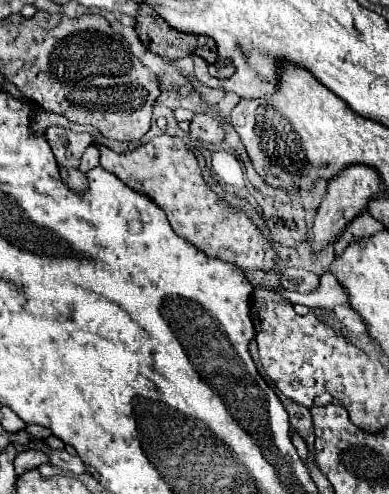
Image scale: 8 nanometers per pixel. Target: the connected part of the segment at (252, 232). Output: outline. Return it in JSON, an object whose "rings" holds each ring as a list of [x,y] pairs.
{"rings":[[[161,135],[131,153],[115,153],[105,145],[97,147],[101,153],[101,167],[117,175],[125,185],[153,199],[165,211],[179,237],[187,239],[207,255],[235,263],[241,269],[275,269],[275,253],[269,241],[245,213],[229,207],[207,187],[195,155],[185,147],[183,139]]]}

